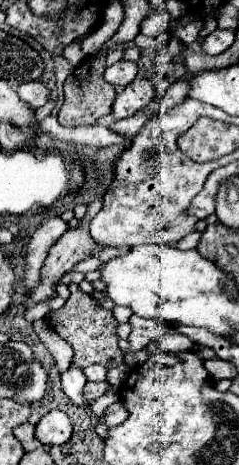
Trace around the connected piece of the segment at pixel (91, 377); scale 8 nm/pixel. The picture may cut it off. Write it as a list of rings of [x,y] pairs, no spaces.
[[[90,365],[84,369],[84,375],[88,381],[106,381],[106,367],[100,367],[100,365]]]

